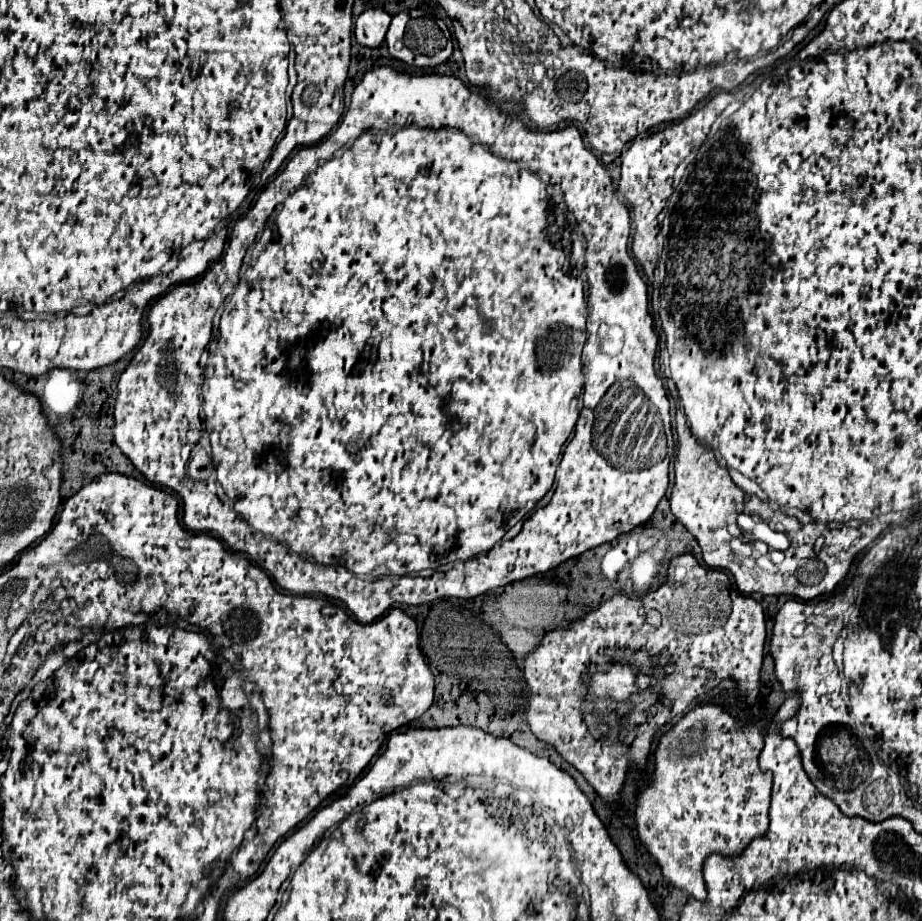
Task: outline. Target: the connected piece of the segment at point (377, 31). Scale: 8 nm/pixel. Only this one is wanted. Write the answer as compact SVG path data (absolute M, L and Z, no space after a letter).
M366 9L356 21L356 41L364 47L380 47L386 39L386 31L390 25L390 15L382 9Z

